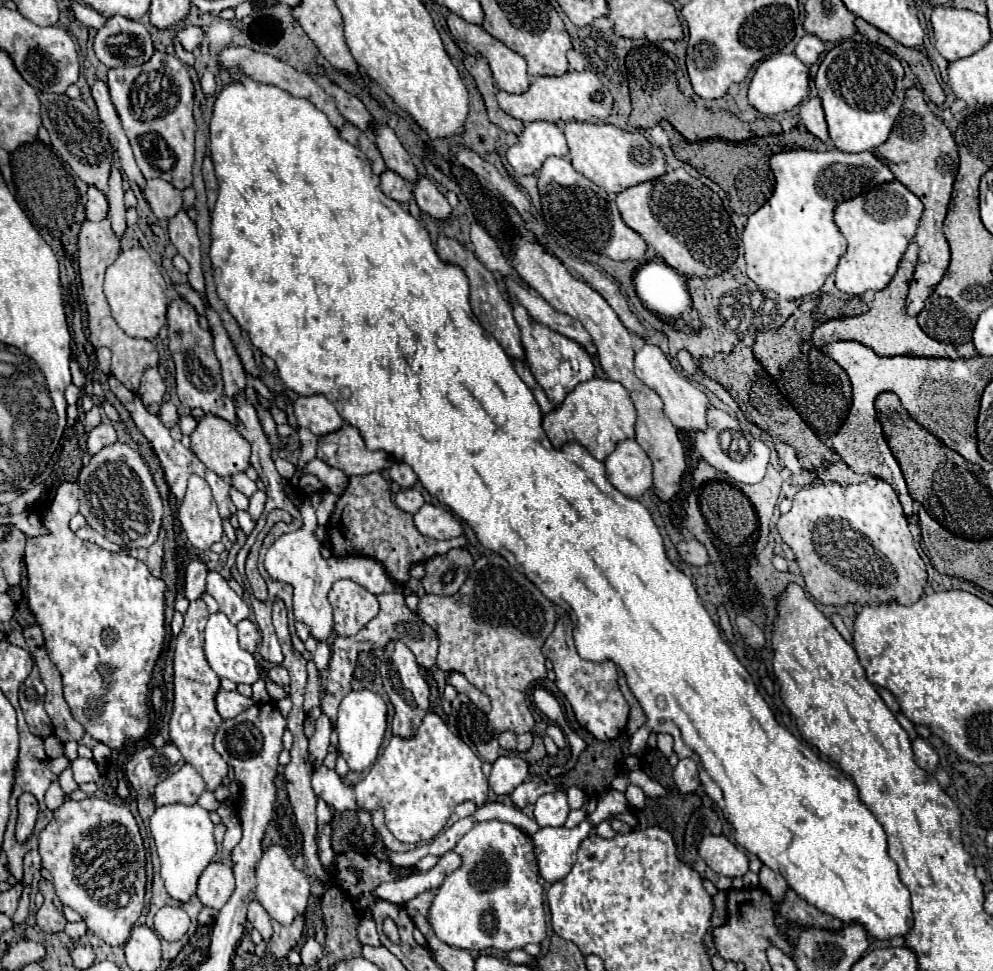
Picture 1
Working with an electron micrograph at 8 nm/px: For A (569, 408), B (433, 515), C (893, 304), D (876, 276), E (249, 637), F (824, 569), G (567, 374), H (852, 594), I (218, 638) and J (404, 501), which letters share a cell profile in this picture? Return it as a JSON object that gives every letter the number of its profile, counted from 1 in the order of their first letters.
{"A":1,"B":2,"C":3,"D":4,"E":5,"F":6,"G":7,"H":6,"I":8,"J":9}

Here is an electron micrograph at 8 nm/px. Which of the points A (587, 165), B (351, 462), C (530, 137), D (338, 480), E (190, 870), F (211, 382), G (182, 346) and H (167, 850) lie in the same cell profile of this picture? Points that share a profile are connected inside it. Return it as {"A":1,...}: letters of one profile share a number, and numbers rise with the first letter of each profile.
{"A":1,"B":2,"C":3,"D":4,"E":5,"F":6,"G":6,"H":5}

